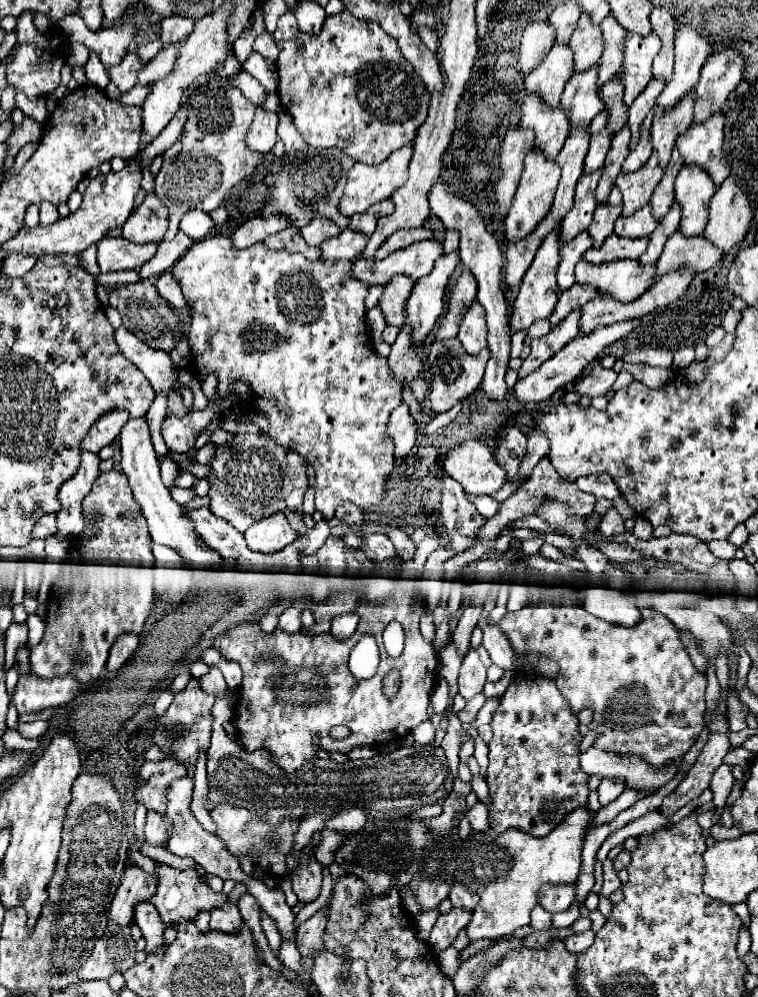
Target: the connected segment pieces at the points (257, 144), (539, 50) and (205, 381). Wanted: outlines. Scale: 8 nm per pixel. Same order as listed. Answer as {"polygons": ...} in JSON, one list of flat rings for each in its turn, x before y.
{"polygons":[[[263,107,255,109,253,123,247,131,247,145,257,153,269,153,277,141,277,115,265,111]],[[541,21,531,23,521,39,521,55,519,55,521,71,531,73,543,61,553,43,555,43,555,27]],[[207,373,205,377,201,377,201,389,203,389,205,397,209,401,213,401,217,395,217,377,213,373]]]}

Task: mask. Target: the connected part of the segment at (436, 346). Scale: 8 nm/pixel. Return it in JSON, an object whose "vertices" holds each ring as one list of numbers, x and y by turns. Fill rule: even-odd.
{"vertices":[[445,339,445,341,435,341,431,345,431,353,429,353,429,371,431,371,431,389,429,389,429,401,431,401,431,409,435,413,443,413,449,411,455,403,463,401,465,397,469,397,475,389,479,389,483,373,485,373,485,365,489,355,489,349,483,349,479,355,467,355,463,351,463,345,459,339]]}

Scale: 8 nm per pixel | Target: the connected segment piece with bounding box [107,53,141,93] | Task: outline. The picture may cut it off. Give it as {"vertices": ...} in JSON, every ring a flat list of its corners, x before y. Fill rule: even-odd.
{"vertices":[[129,53,129,55,123,57,123,61,119,65,109,67,107,69,107,75,117,85,117,89,121,93,125,93,125,91,129,91,135,85,135,79,137,79,137,71,139,69,141,69,139,57,135,53]]}

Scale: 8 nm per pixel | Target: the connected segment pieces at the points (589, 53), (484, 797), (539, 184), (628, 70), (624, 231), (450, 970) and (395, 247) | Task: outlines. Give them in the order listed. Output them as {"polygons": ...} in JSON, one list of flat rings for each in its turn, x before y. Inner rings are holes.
{"polygons":[[[583,13,569,45,575,53,575,71,585,71,585,69,597,65,599,55,603,53,601,25,591,23,591,17,587,13]],[[473,775,473,777,471,777,471,787,473,787,473,793,479,797,479,801,481,801,481,803,485,803,485,805,489,805,489,803,491,803,491,801,489,801,487,783,485,783,485,779,483,779,481,775]],[[533,147,531,153,527,155,527,159,525,159,525,169,523,169,523,175,521,175,513,205,511,205,511,209,509,209,507,217,505,217,505,233,507,233,507,239,511,243,525,239,545,219,545,215,547,215,547,211,549,211,551,203,553,203,555,187,559,183,559,177,561,177,561,167,555,161,545,159,543,151]],[[635,33,627,35,625,41,625,61,621,73,625,77,625,105,631,105,635,97,647,87,651,81,651,63,659,53,659,37,655,33,641,37]],[[651,205,635,211,629,217,619,217,615,223,615,233,621,237,649,237,657,227,657,219,651,215]],[[448,947,445,951,440,951,437,954,438,965,442,973,445,973,449,979,455,975,455,969,459,967,459,951,455,951,455,948]],[[401,229,397,233,393,233,375,253,375,259,385,259,389,253,393,251,399,251,399,249,405,249,409,247,411,243,417,243,417,241,425,241,425,239,431,239,433,237,433,231,431,229]]]}

